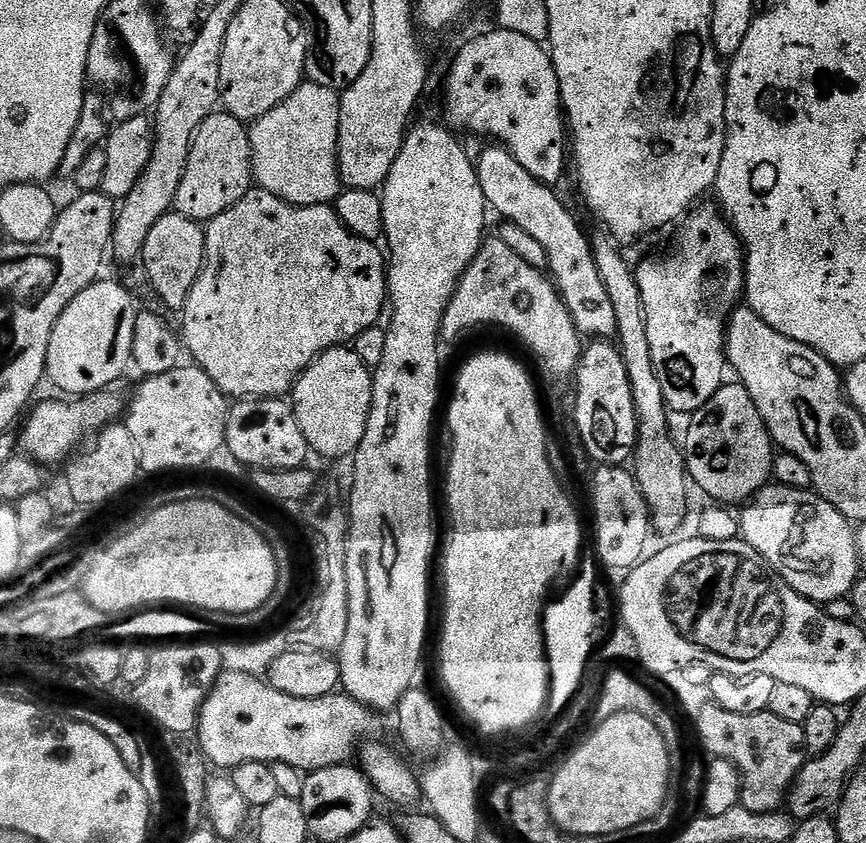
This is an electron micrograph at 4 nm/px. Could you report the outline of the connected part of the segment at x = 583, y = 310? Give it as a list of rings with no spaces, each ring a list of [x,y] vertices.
[[[503,146],[485,147],[482,158],[477,162],[476,173],[482,186],[484,201],[489,209],[501,217],[501,221],[518,226],[532,235],[546,250],[547,271],[564,298],[564,304],[574,318],[574,326],[588,338],[612,338],[616,335],[614,305],[610,303],[610,294],[602,286],[598,275],[598,262],[594,262],[592,241],[589,233],[580,229],[572,212],[556,197],[555,187],[543,184],[514,154]]]

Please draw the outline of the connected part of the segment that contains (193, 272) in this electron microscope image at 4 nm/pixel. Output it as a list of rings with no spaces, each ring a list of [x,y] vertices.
[[[174,210],[167,212],[158,222],[154,222],[154,230],[150,230],[150,238],[146,238],[146,246],[142,257],[144,272],[156,291],[156,296],[168,308],[183,310],[190,298],[190,290],[194,282],[200,277],[200,271],[204,265],[204,234],[205,229],[199,223],[185,216],[179,216]]]

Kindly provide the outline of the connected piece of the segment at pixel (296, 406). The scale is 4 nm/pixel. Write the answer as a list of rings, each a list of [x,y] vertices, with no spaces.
[[[341,346],[323,352],[312,365],[300,375],[295,388],[290,393],[292,412],[298,418],[298,426],[306,438],[309,449],[328,460],[340,460],[343,456],[351,457],[356,447],[362,442],[362,434],[366,434],[366,422],[372,409],[372,382],[374,376],[368,367],[358,358],[351,347]]]

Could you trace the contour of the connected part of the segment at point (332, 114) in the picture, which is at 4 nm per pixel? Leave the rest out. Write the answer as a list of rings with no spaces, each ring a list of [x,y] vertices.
[[[302,82],[270,114],[251,121],[248,137],[252,147],[252,174],[255,183],[270,194],[291,204],[332,204],[342,191],[340,162],[336,158],[338,146],[338,122],[340,121],[341,93],[326,86]]]

